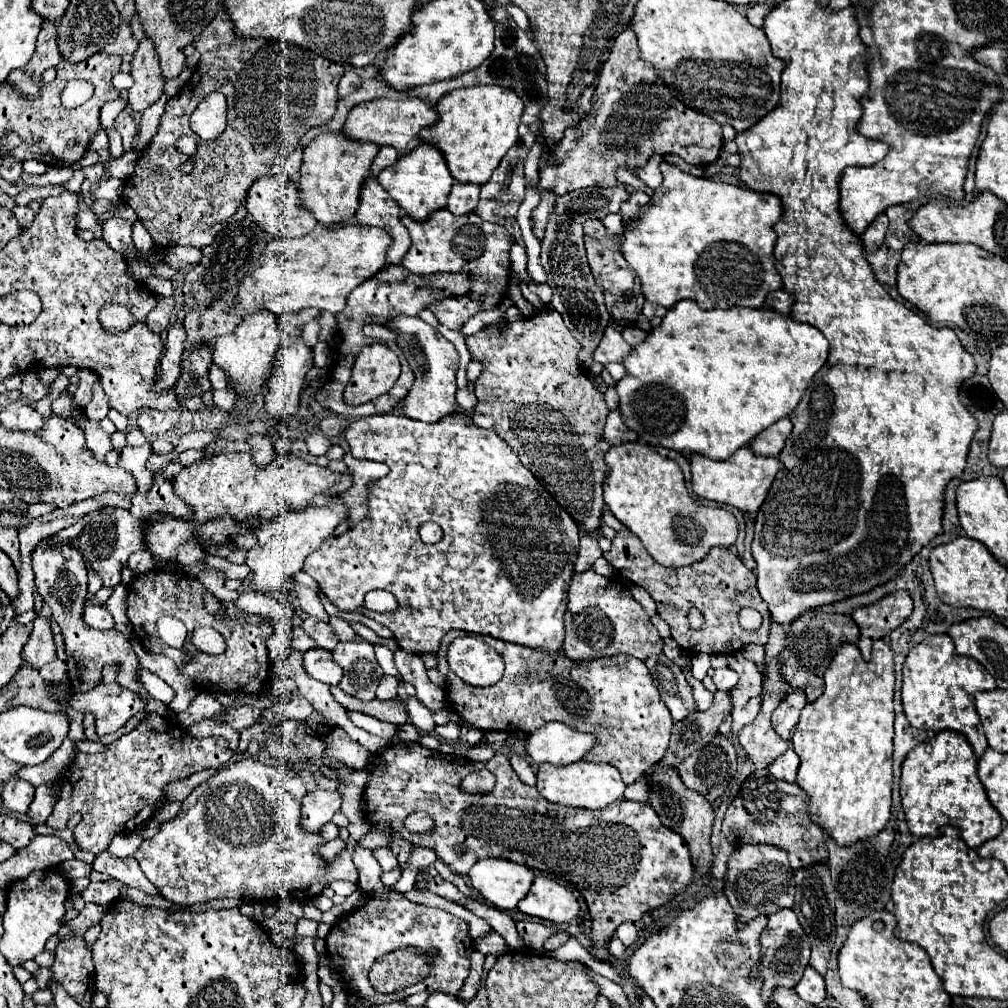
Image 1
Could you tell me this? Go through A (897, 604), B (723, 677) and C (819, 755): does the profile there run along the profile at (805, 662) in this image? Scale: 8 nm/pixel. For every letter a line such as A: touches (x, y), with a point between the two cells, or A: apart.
A: touches (857, 626)
B: apart
C: touches (826, 670)

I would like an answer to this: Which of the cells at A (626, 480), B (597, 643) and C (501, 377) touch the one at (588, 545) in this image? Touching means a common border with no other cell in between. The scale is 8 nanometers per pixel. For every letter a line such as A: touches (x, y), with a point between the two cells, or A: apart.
A: apart
B: touches (583, 571)
C: touches (588, 533)

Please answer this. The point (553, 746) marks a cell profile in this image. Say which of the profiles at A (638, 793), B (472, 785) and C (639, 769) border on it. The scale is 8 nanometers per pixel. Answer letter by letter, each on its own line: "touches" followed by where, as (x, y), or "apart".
A: apart
B: apart
C: touches (572, 729)

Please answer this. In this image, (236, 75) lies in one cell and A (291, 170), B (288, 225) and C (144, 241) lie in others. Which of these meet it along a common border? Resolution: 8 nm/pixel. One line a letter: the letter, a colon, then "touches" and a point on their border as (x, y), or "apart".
A: touches (286, 158)
B: touches (250, 188)
C: touches (147, 231)

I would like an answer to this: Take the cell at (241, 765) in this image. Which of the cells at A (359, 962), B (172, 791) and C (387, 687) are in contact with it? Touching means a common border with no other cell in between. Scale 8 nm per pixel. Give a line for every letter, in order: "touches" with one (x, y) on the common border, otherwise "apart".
A: touches (354, 863)
B: touches (198, 784)
C: apart

